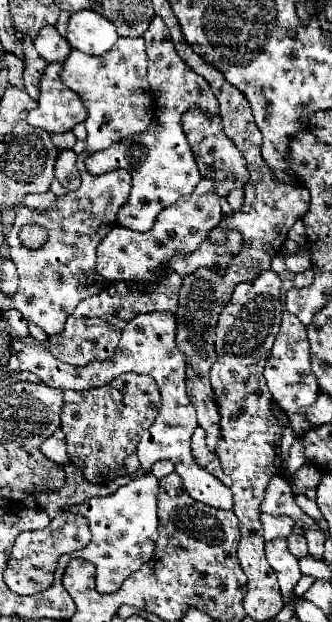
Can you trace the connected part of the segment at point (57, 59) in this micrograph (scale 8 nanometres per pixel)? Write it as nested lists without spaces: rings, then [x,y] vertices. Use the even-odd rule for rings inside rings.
[[[51,25],[39,31],[39,35],[35,37],[35,49],[47,63],[63,63],[71,53],[69,43]]]

